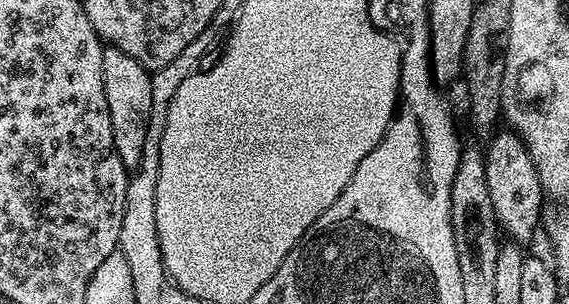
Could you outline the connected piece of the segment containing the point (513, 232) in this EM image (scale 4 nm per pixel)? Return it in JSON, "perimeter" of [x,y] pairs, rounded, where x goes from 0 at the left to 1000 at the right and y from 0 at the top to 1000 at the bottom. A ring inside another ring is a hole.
{"perimeter":[[[902,431],[889,434],[872,434],[861,454],[859,474],[863,480],[854,480],[852,602],[859,602],[859,655],[866,655],[866,694],[870,697],[870,717],[877,737],[882,776],[905,799],[921,799],[919,793],[937,789],[946,753],[949,763],[951,727],[947,740],[947,711],[954,701],[958,638],[951,615],[951,589],[944,576],[944,549],[930,510],[924,470]]]}

